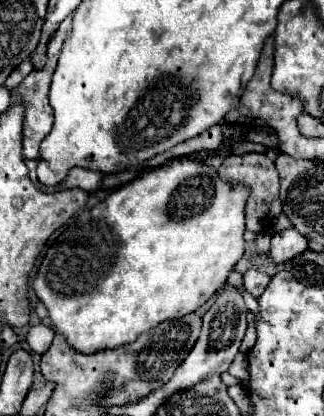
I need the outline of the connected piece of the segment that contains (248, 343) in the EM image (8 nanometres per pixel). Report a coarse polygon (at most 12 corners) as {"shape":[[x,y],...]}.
{"shape":[[247,313],[248,329],[240,351],[248,353],[257,337],[254,316]]}

